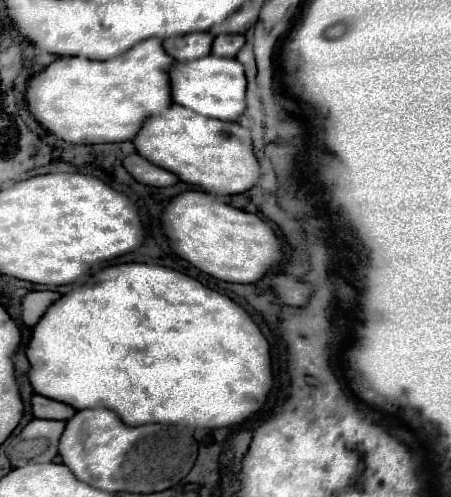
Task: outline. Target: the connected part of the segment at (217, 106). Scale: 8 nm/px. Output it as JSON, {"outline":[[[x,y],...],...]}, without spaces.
{"outline":[[[202,57],[186,63],[174,63],[170,71],[172,97],[174,103],[194,109],[204,117],[214,117],[220,121],[238,121],[246,113],[246,75],[242,65],[236,59],[224,57]]]}

